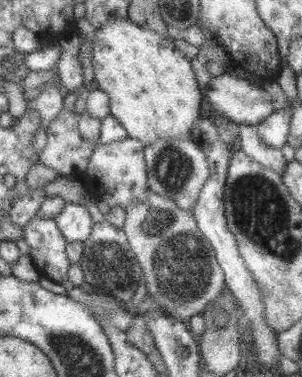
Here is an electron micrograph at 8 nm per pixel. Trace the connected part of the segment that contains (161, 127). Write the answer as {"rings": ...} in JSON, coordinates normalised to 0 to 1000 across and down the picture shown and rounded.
{"rings":[[[411,48],[368,53],[344,74],[321,77],[305,125],[305,175],[325,236],[364,252],[368,308],[417,340],[427,363],[464,371],[483,387],[510,385],[530,369],[623,371],[646,363],[636,342],[662,318],[669,271],[679,268],[675,241],[656,223],[636,156],[583,122],[566,95]]]}

